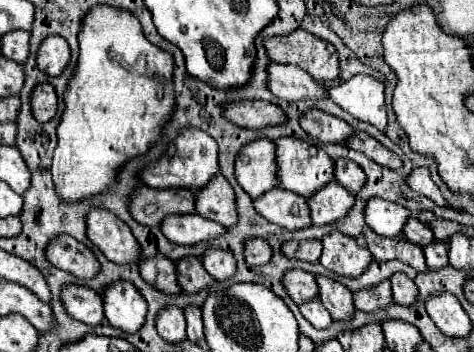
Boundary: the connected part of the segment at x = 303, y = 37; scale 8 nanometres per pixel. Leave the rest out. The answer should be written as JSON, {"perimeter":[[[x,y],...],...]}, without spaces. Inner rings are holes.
{"perimeter":[[[302,29],[288,37],[272,37],[264,41],[268,57],[274,63],[288,63],[310,73],[318,83],[338,79],[338,53],[334,45],[310,35]]]}

